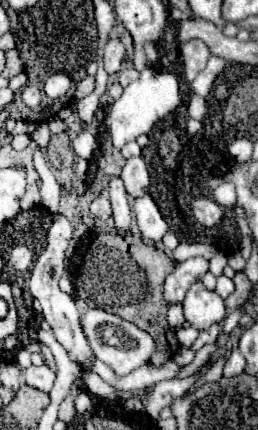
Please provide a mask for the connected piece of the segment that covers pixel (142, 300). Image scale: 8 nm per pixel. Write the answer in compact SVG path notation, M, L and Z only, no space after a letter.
M100 234L90 244L80 276L76 280L76 294L80 300L92 304L92 308L108 310L136 326L152 332L156 342L160 344L156 356L152 356L152 364L162 364L170 360L174 350L180 346L174 330L170 332L166 320L166 302L162 296L164 278L174 270L172 260L152 244L144 244L134 234Z

